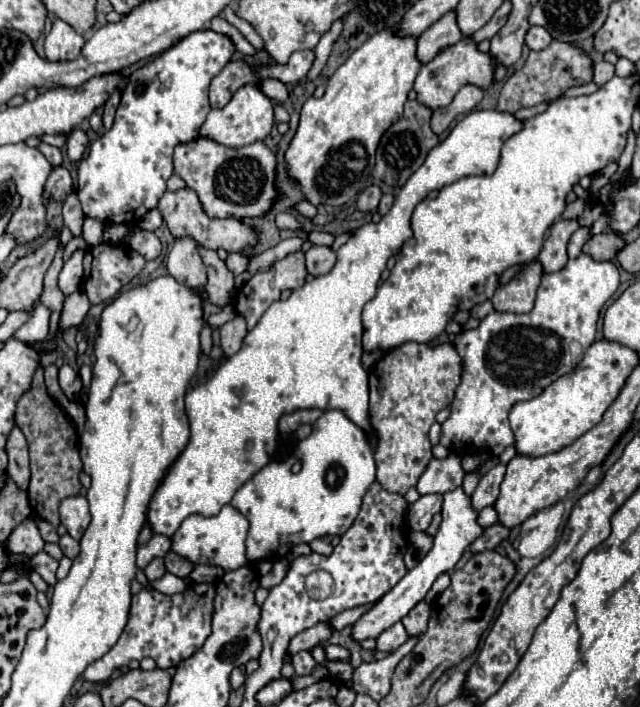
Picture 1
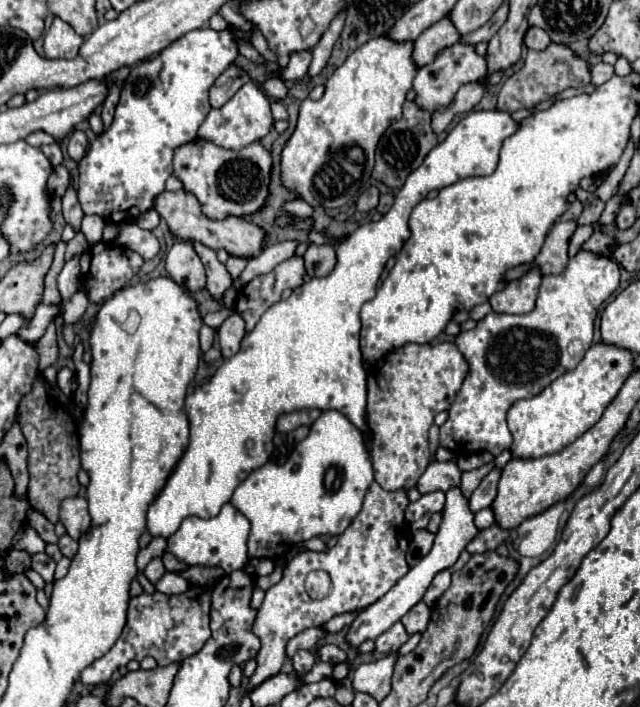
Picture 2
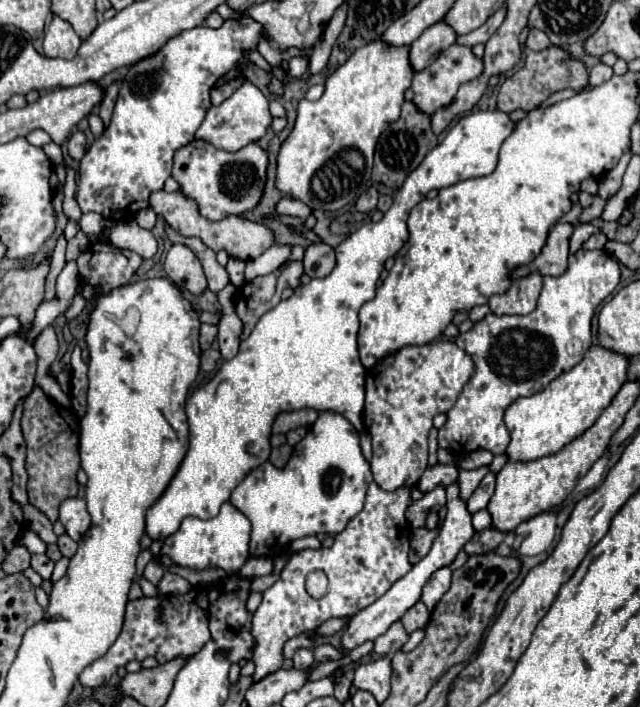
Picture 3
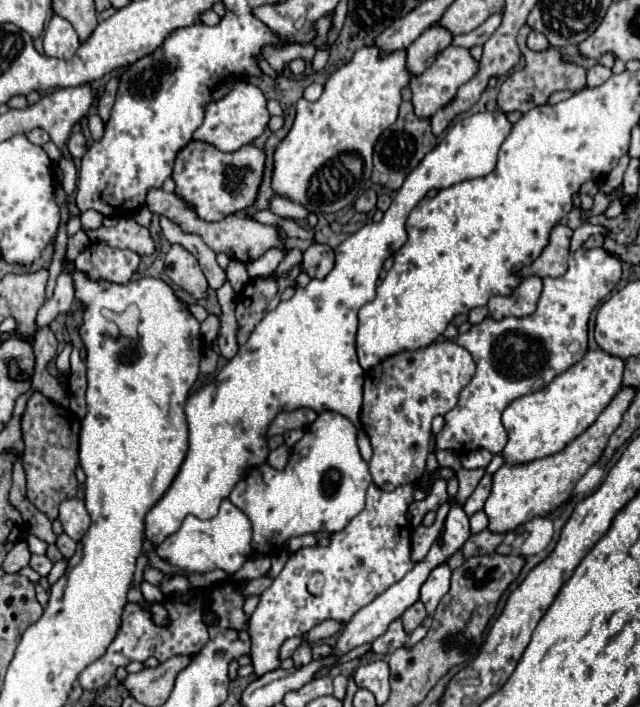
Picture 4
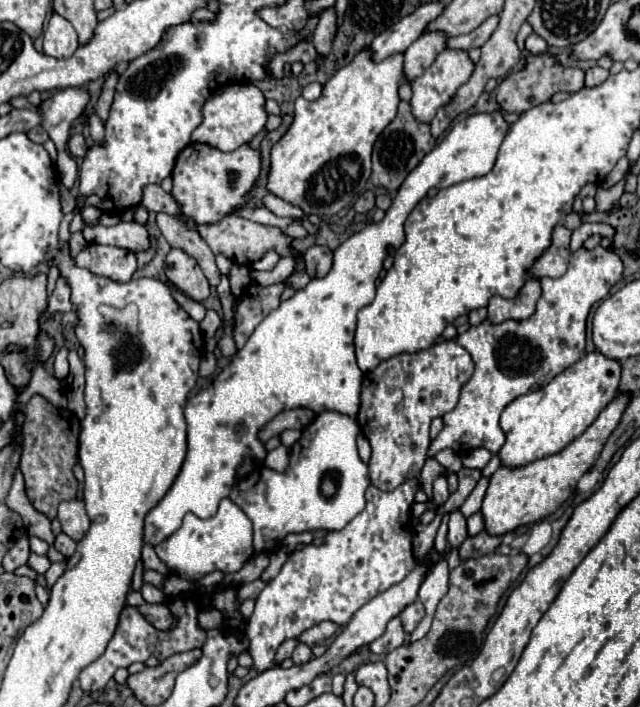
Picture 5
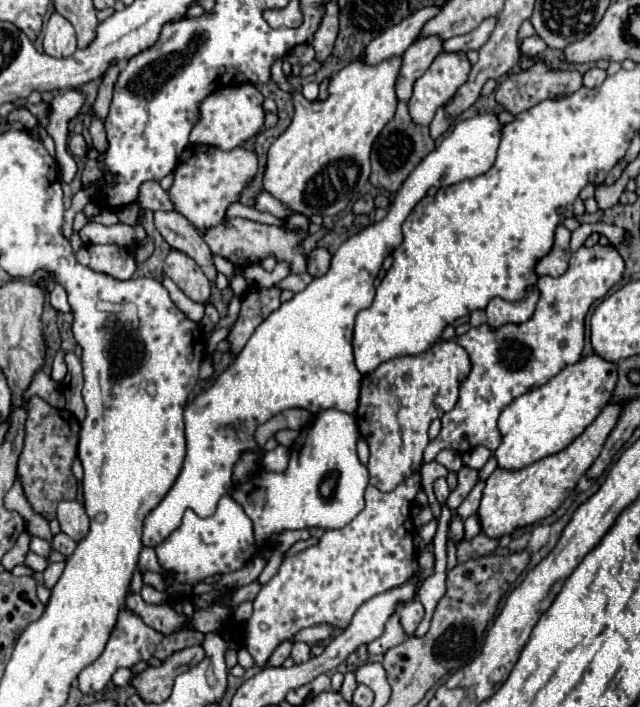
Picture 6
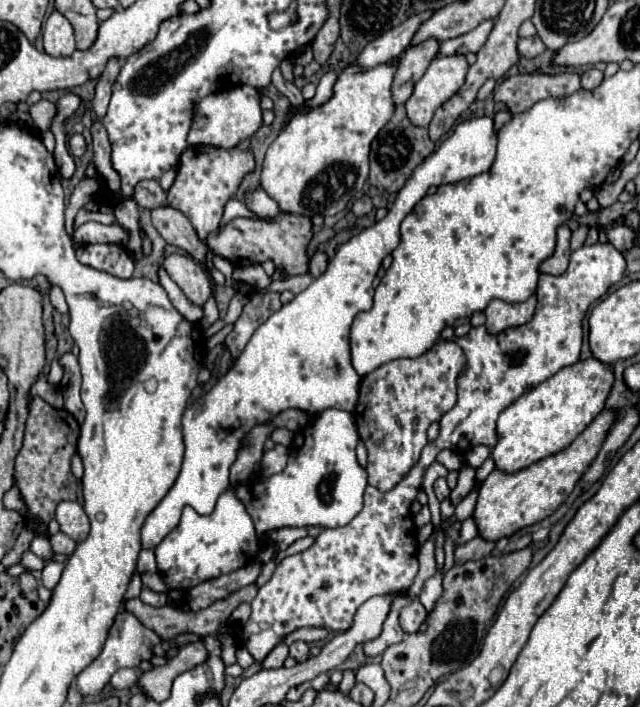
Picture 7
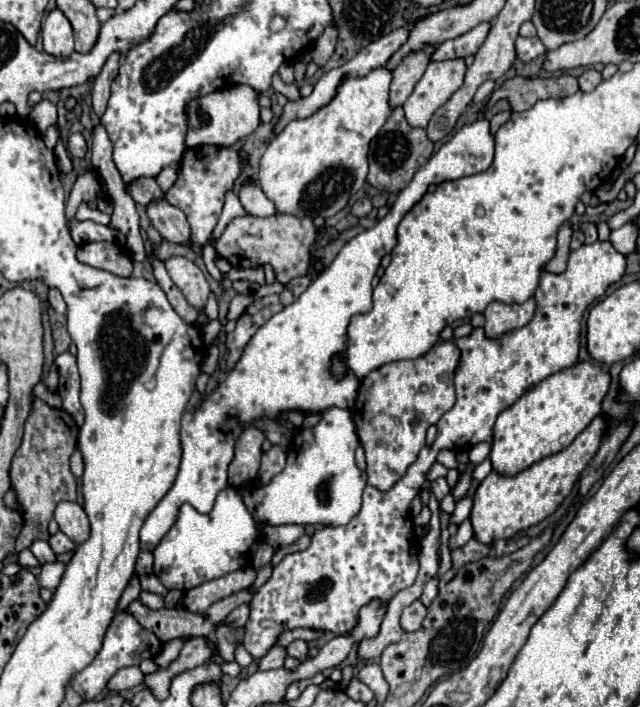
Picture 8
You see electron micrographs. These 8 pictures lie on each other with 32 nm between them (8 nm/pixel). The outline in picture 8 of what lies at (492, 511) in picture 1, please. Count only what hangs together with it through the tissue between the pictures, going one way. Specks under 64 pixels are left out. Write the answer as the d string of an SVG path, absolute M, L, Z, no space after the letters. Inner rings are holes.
M464 520L464 524L458 526L456 534L450 538L450 548L458 548L458 546L464 546L468 540L474 538L474 532L472 532L472 524L470 520Z

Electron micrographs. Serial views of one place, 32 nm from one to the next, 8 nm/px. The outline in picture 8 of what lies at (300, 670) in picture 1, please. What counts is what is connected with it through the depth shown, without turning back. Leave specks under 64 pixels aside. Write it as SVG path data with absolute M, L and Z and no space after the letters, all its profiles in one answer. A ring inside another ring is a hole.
M296 640L290 646L286 646L288 656L294 656L298 660L306 660L308 658L308 644L304 640Z

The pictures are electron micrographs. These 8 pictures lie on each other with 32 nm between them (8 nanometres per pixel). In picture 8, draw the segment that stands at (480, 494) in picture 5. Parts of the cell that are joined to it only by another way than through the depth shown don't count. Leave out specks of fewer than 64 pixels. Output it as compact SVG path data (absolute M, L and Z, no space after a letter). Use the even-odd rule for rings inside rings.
M466 496L466 498L462 498L462 500L456 504L456 510L454 510L450 522L462 524L462 522L470 516L470 510L472 510L472 496Z

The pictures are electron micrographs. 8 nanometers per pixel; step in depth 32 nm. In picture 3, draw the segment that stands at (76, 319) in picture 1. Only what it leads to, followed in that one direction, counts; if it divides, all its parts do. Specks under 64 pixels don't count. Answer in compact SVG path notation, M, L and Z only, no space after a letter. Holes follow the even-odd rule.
M78 292L76 296L74 296L74 300L72 300L72 304L68 306L68 310L66 310L66 320L74 320L82 310L84 310L84 306L86 306L86 300L84 300L84 296Z

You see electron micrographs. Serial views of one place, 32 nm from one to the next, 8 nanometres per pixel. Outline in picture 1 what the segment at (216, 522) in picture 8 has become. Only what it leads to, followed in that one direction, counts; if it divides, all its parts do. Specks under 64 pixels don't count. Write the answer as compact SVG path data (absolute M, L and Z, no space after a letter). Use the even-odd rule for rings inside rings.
M226 504L214 516L192 514L188 516L178 532L172 536L172 552L186 556L194 564L210 564L220 566L224 570L236 570L246 564L246 548L244 538L248 532L248 520L230 504Z

